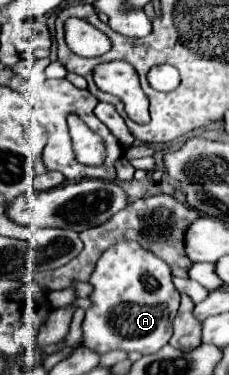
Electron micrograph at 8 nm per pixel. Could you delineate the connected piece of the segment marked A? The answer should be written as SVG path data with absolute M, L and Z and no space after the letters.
M119 241L111 245L97 261L89 283L93 287L93 293L89 295L91 307L85 309L85 319L83 319L83 345L95 353L105 353L111 349L131 349L139 351L143 355L159 351L163 345L169 343L171 339L171 321L179 309L181 295L173 285L173 275L167 263L159 261L155 253L149 249L141 247L137 241Z

